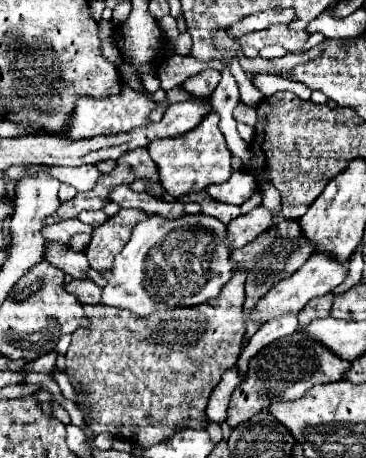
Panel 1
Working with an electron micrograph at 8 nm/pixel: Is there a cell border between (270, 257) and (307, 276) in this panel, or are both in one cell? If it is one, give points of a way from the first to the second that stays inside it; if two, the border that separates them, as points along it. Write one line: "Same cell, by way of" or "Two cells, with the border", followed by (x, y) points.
Two cells, with the border (262, 298), (277, 284), (280, 284), (281, 280), (290, 278), (297, 270), (300, 270), (301, 266), (309, 260), (313, 253)

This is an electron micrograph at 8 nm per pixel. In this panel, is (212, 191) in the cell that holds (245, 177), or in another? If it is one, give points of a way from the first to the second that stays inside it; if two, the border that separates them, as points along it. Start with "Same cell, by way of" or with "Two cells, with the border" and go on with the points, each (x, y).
Same cell, by way of (230, 196)

